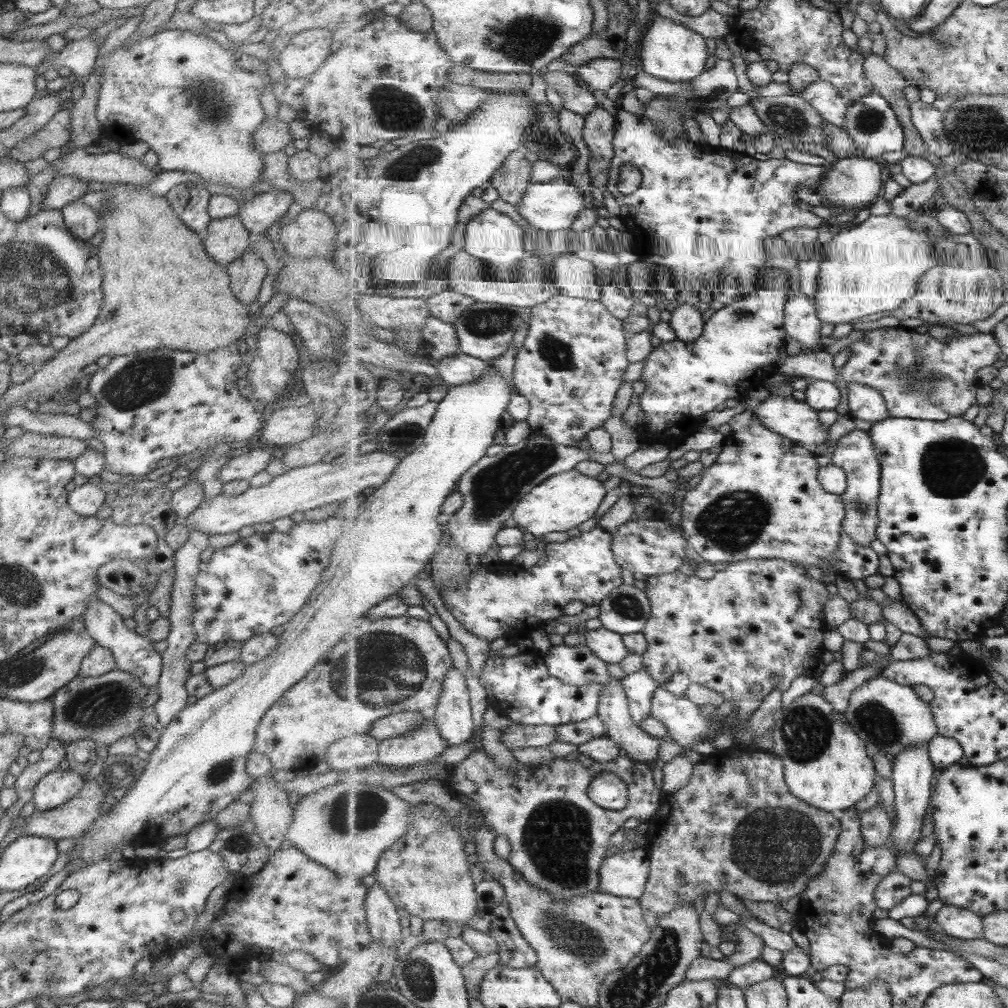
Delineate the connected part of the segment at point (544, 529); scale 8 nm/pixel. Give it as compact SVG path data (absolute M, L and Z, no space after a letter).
M575 469L550 476L533 487L516 504L512 518L517 526L525 528L535 538L543 537L549 532L569 532L571 528L581 526L585 520L596 514L605 495L609 494L601 482L596 477L585 476Z

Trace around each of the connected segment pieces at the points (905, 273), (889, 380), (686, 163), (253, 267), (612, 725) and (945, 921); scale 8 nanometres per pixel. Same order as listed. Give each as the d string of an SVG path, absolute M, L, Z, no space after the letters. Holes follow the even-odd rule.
M889 213L885 216L870 216L866 221L843 229L820 247L820 271L818 290L815 294L818 317L827 324L857 322L863 316L877 312L894 311L917 294L923 274L938 263L934 251L934 238L928 232L915 232L910 227L913 217L901 219Z
M882 327L867 331L863 340L851 345L851 358L839 369L839 374L847 383L858 382L878 390L885 397L892 418L944 422L955 416L962 417L971 406L977 404L977 390L982 385L978 372L999 362L1003 353L993 332L959 333L957 339L946 339L946 343L943 343L915 329Z
M617 107L613 138L615 159L609 171L608 191L618 202L621 221L633 235L632 251L639 259L649 258L653 263L669 268L677 292L699 292L707 288L719 298L721 306L735 302L737 296L743 300L743 272L745 296L749 296L751 292L759 292L762 272L768 269L765 239L779 237L781 232L789 228L819 228L825 222L813 212L797 208L797 202L801 200L796 197L795 188L802 185L815 190L831 166L799 164L787 158L757 160L751 151L733 153L720 147L710 149L700 144L692 145L687 139L677 139L677 146L673 146L667 139L661 138L657 130L657 125L645 114L636 115ZM629 163L643 174L644 182L635 193L626 195L621 194L617 186L623 166Z
M245 251L239 258L225 266L229 276L229 289L235 298L249 305L257 298L266 275L266 264L256 252Z
M613 679L611 683L603 686L599 707L599 716L606 726L607 737L614 740L622 749L624 755L630 759L641 763L653 765L659 759L659 750L661 750L661 739L651 736L645 732L635 721L630 713L629 699L623 689L623 684L619 680Z
M945 904L934 916L935 922L951 936L963 940L985 939L984 917L972 910Z

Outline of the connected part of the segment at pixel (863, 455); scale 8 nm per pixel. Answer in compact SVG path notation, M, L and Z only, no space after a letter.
M854 429L835 444L830 454L831 462L845 470L848 476L847 490L841 495L845 503L846 515L843 519L844 533L857 544L869 546L877 540L877 529L880 521L879 503L882 489L881 463L874 451L869 430Z

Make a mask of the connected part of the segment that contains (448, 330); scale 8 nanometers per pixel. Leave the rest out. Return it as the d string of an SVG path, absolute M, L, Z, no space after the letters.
M429 315L421 331L429 346L429 357L441 360L460 352L460 338L453 323L441 320L435 315Z

